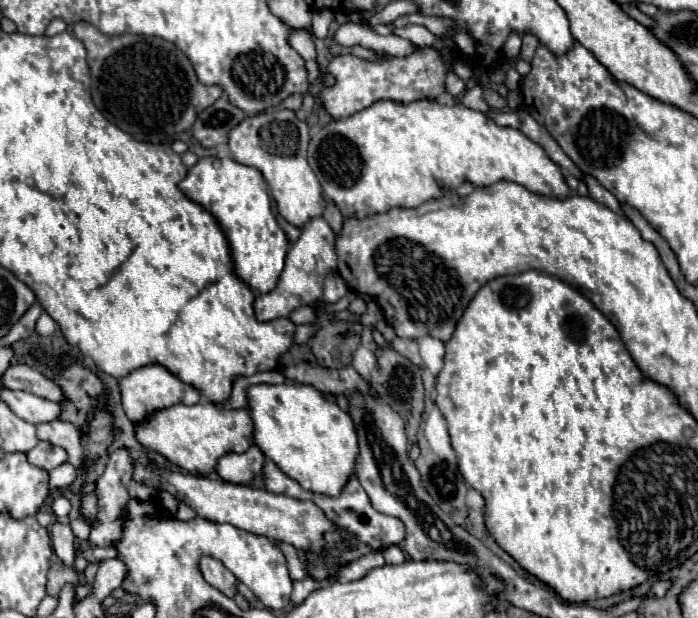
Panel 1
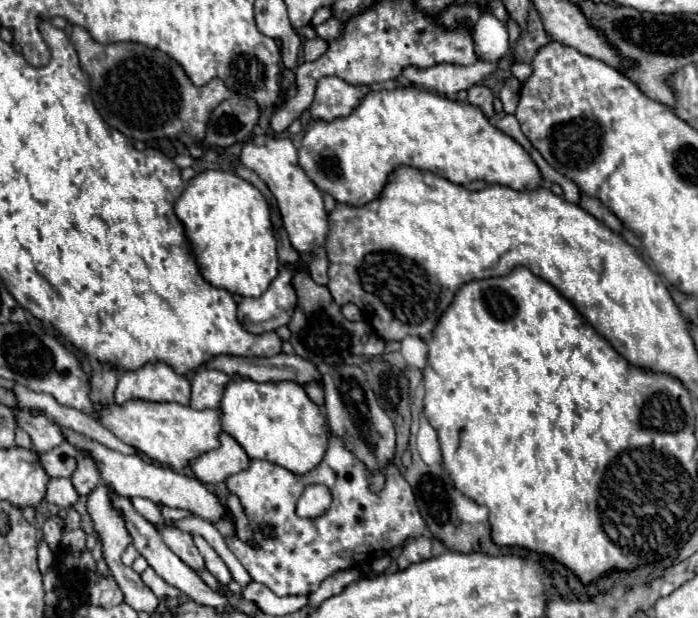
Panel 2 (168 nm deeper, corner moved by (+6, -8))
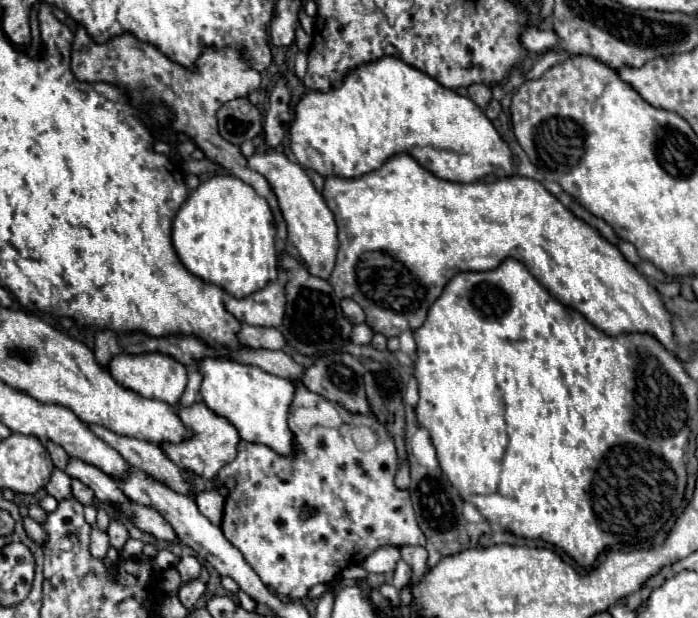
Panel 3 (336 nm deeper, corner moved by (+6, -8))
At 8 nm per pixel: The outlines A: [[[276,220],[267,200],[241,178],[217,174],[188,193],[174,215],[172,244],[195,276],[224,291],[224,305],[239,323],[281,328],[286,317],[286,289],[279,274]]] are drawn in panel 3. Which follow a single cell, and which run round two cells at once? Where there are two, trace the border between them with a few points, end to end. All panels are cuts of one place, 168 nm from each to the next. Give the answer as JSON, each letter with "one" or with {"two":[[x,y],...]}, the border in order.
{"A":{"two":[[279,280],[271,281],[245,297],[238,298],[227,293],[225,294]]}}

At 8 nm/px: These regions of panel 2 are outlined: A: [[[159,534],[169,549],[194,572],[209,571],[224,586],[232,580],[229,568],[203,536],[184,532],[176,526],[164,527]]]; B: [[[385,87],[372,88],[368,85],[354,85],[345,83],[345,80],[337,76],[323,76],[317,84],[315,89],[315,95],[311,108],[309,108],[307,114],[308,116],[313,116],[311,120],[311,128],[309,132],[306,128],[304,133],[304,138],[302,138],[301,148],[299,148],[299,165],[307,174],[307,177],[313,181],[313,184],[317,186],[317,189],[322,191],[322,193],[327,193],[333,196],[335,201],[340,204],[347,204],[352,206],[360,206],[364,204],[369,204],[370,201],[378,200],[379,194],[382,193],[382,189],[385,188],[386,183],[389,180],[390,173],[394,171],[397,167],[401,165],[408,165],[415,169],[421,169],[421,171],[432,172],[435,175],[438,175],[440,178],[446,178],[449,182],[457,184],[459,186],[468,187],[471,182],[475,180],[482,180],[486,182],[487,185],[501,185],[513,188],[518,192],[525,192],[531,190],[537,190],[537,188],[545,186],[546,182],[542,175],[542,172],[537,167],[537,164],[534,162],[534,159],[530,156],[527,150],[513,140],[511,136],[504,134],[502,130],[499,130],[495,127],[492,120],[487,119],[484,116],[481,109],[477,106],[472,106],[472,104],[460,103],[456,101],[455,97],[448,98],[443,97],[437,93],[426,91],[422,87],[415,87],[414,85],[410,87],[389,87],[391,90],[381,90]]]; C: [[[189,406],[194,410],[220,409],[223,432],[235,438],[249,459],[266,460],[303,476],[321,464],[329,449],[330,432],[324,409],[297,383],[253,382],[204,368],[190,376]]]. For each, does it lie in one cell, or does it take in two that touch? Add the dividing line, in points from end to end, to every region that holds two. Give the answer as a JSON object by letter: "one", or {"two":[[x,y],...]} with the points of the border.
{"A":{"two":[[192,534],[192,542],[204,559],[206,569]]},"B":{"two":[[372,88],[347,115],[336,117],[327,122],[321,119],[311,122]]},"C":{"two":[[232,378],[222,393],[220,408]]}}

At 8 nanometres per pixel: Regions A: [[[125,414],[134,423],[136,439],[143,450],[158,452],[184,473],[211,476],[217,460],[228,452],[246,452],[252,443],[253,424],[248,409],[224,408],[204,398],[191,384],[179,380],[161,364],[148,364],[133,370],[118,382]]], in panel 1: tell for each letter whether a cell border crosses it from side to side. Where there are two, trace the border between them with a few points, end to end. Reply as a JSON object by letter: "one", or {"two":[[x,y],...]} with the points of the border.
{"A":{"two":[[204,401],[191,404],[175,403],[167,407],[161,407],[151,411],[134,423]]}}

